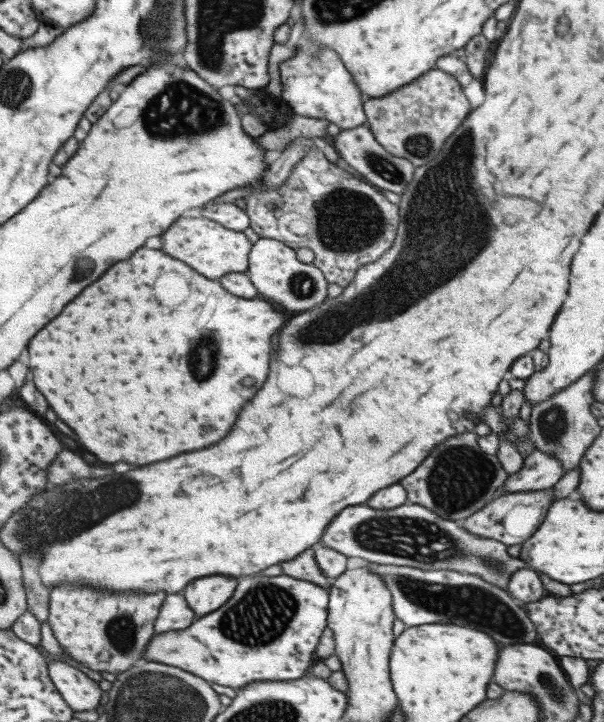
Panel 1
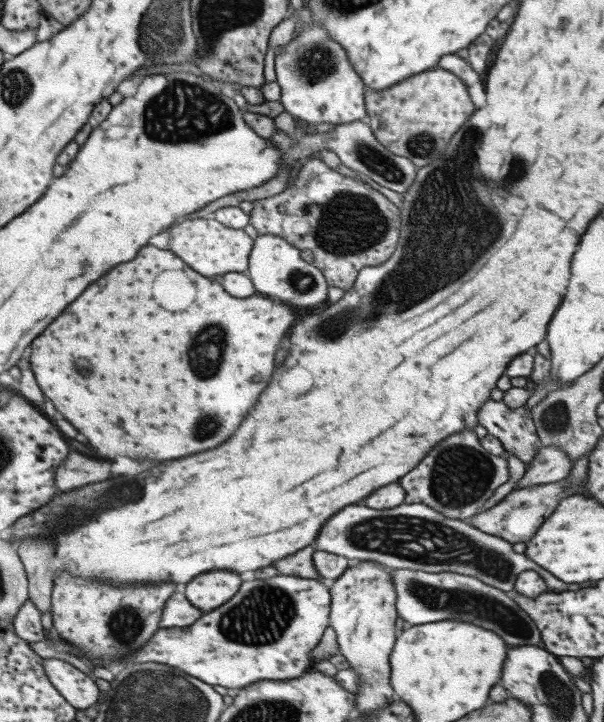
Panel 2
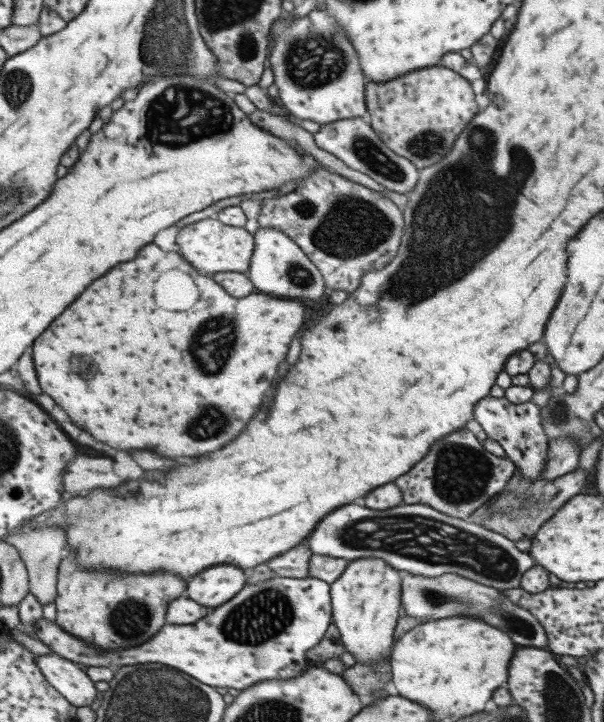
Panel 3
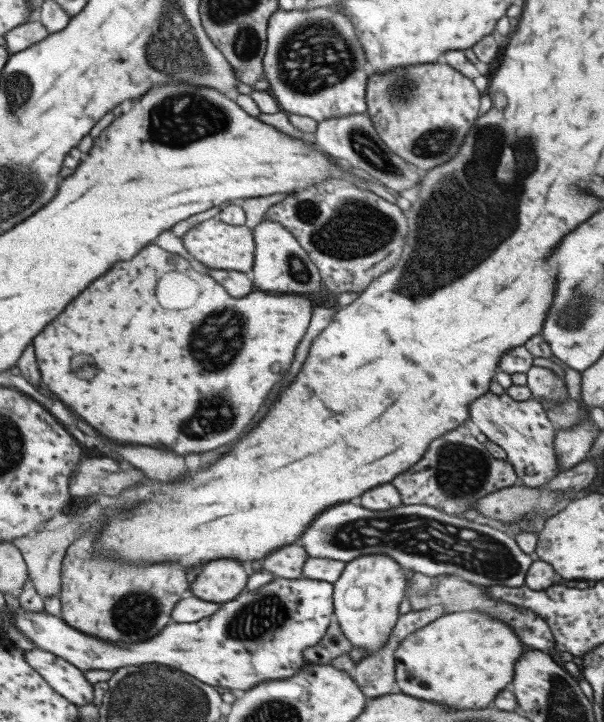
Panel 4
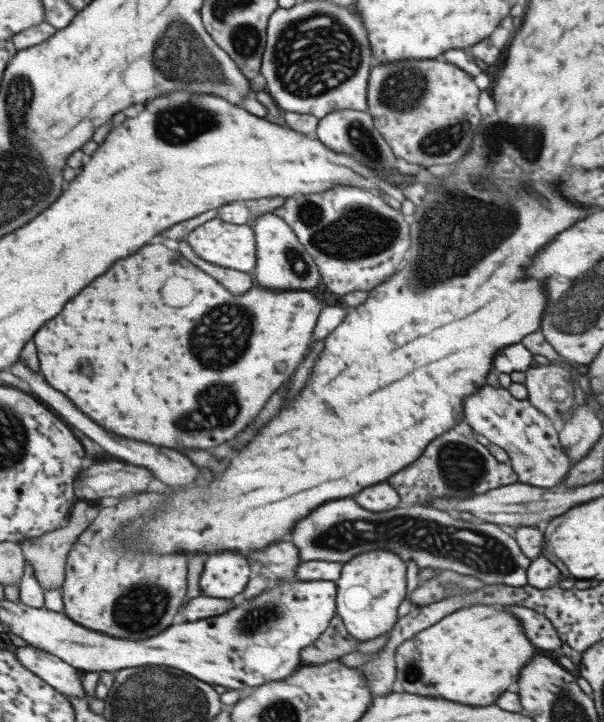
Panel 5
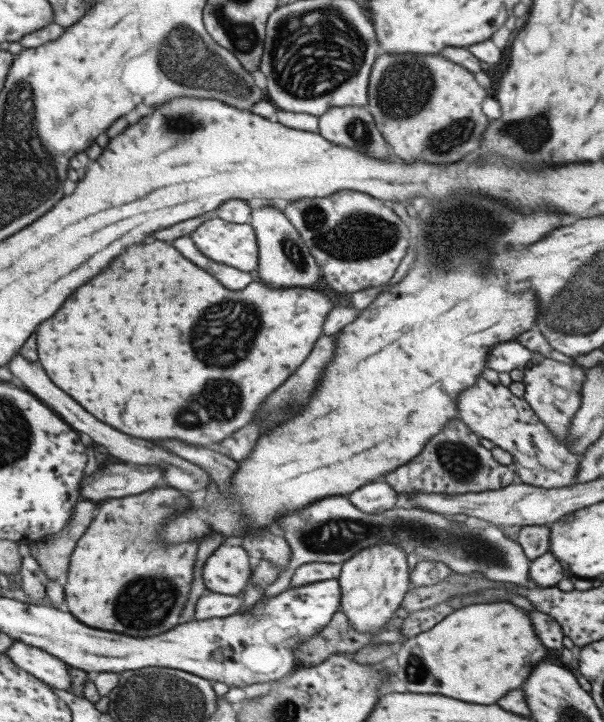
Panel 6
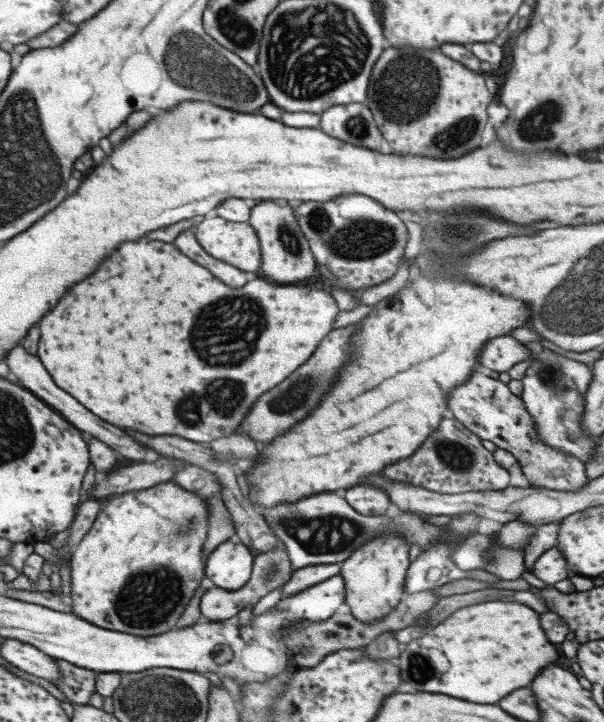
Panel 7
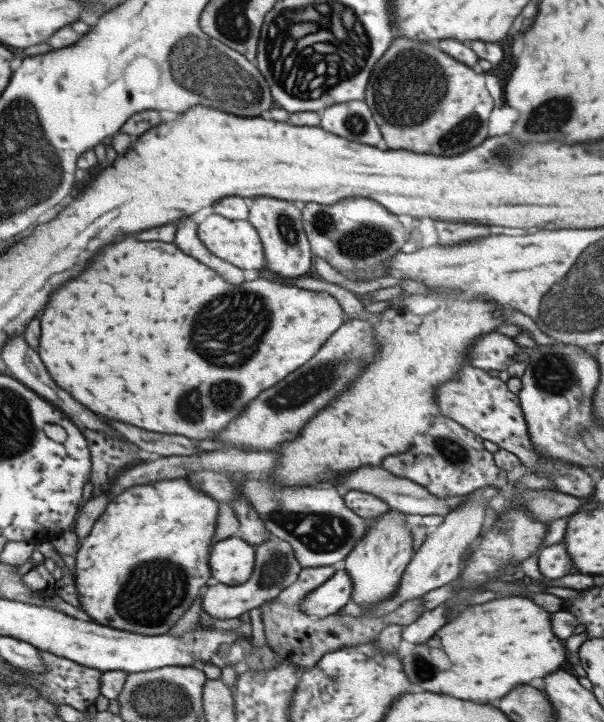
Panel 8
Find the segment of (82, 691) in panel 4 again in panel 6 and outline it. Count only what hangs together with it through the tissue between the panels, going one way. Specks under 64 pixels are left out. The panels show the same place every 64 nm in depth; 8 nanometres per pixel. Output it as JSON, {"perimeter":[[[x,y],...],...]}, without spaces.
{"perimeter":[[[13,641],[9,648],[3,653],[15,666],[33,675],[46,685],[59,690],[67,691],[71,688],[71,677],[67,671],[66,664],[21,641]]]}

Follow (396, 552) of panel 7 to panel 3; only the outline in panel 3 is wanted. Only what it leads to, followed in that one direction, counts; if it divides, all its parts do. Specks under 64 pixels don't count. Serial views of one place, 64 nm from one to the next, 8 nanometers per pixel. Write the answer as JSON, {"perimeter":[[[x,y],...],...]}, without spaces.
{"perimeter":[[[362,558],[348,561],[343,572],[330,584],[331,624],[339,632],[344,652],[348,653],[357,664],[375,664],[390,656],[391,647],[395,644],[393,630],[398,620],[397,612],[401,604],[401,575],[395,568],[387,566],[377,558]]]}

